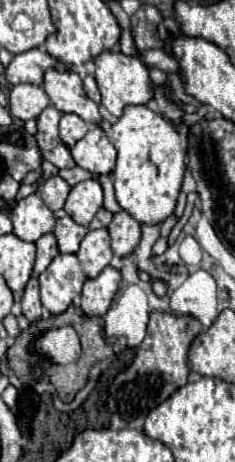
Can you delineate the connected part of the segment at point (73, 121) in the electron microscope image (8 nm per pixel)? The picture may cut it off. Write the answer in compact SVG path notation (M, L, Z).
M63 114L59 122L61 140L71 148L77 140L81 140L89 132L89 124L85 124L77 114Z

